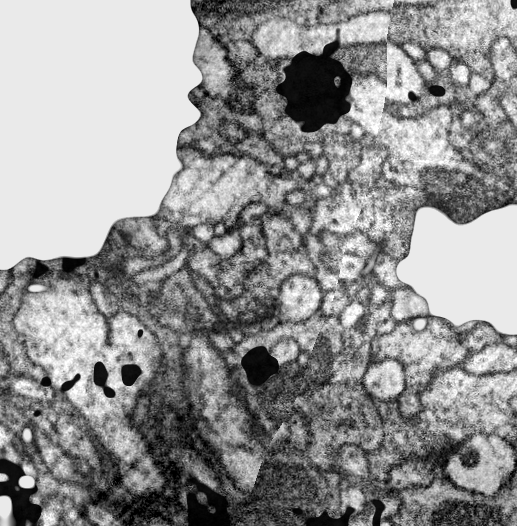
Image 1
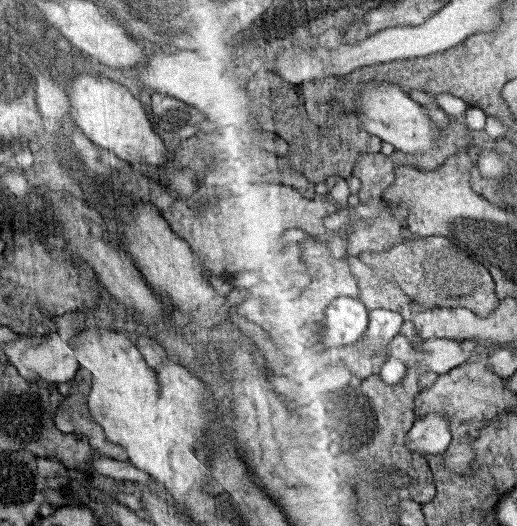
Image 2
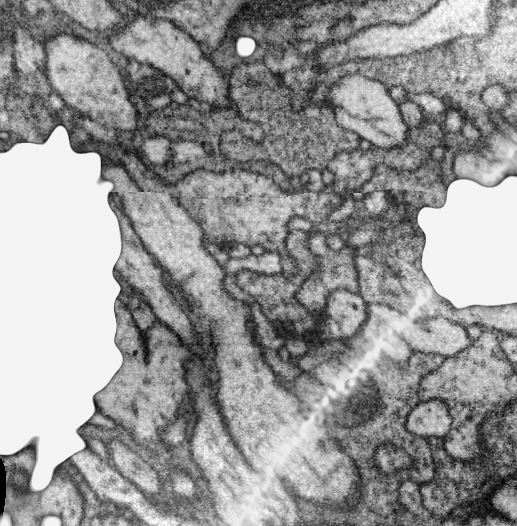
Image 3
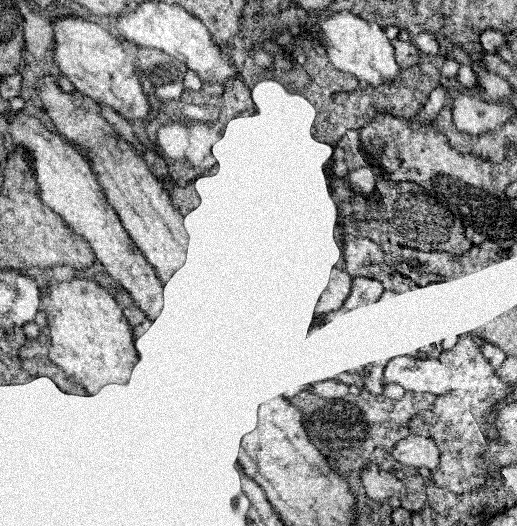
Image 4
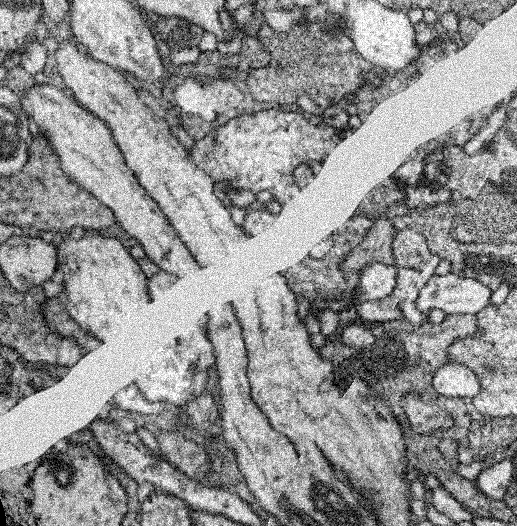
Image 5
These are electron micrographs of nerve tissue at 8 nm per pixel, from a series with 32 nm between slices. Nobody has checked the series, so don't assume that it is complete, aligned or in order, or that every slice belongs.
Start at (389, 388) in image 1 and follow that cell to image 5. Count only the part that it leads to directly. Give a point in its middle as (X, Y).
(452, 380)

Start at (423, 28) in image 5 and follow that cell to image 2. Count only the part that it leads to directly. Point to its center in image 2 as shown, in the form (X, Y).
(437, 114)

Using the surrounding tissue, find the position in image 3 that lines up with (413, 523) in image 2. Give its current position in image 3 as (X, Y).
(410, 503)

